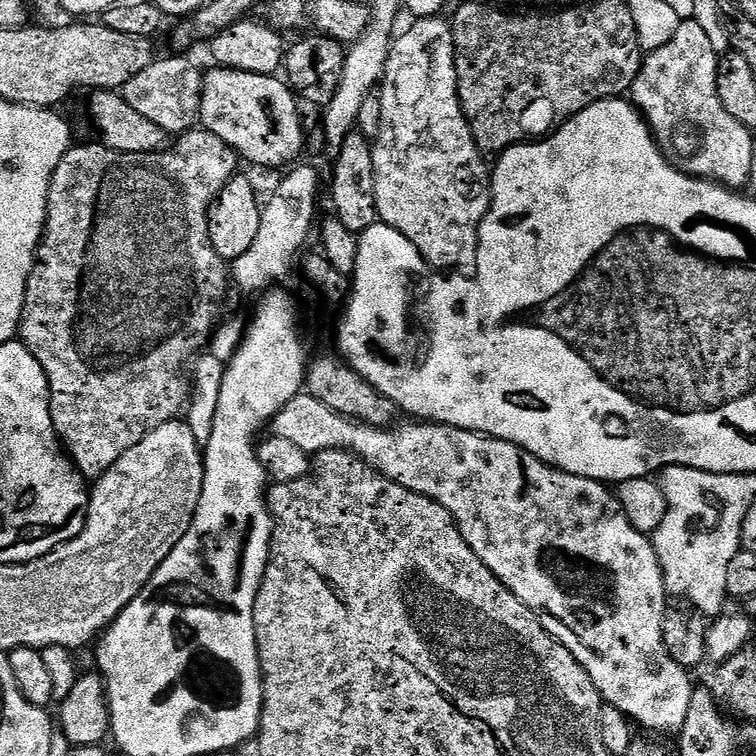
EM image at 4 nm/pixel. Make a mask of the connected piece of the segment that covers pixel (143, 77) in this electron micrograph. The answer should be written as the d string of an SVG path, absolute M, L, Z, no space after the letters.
M172 56L152 63L142 74L138 74L125 84L122 94L142 118L150 118L166 134L183 134L197 127L200 119L200 103L204 97L204 77L201 69L196 69L188 60Z

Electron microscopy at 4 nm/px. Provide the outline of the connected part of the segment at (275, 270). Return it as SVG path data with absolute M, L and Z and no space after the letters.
M303 164L293 167L276 188L270 200L261 209L258 237L242 258L231 261L231 283L246 294L263 293L276 282L282 281L292 268L292 264L307 242L318 204L318 174L310 166Z

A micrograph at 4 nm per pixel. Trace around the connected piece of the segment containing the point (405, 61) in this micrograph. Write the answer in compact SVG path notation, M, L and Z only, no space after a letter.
M444 18L417 19L409 32L401 31L392 41L392 49L386 62L382 89L379 93L382 102L382 130L380 139L375 141L374 170L374 194L376 195L376 214L381 224L388 224L398 234L406 234L414 246L418 246L418 254L430 265L433 270L464 270L464 267L475 265L476 250L480 246L480 225L488 217L492 210L492 178L490 175L490 164L487 164L485 153L480 151L476 145L474 134L468 125L468 119L458 98L458 74L456 73L456 47L454 46L454 34L451 23Z

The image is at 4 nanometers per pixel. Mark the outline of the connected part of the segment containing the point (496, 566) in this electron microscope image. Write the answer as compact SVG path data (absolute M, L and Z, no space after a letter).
M301 394L293 398L284 407L283 411L270 422L270 432L271 435L298 445L309 454L330 452L332 450L353 452L355 456L367 462L375 472L380 472L386 478L398 482L398 486L406 486L406 490L414 490L418 494L422 494L426 498L441 504L454 518L454 522L458 526L462 538L466 538L470 550L474 550L474 554L478 554L480 561L539 618L544 629L558 643L566 646L566 650L570 650L570 654L580 663L582 670L586 670L586 674L590 674L594 686L600 692L600 699L605 705L623 712L629 720L635 722L639 727L641 724L642 727L649 728L652 731L649 733L652 734L672 731L672 733L675 733L683 728L686 722L686 714L690 710L690 698L694 691L694 683L692 684L691 678L688 677L691 676L689 669L678 666L678 662L674 662L674 658L670 658L662 638L666 611L666 605L664 605L664 600L666 601L664 571L660 569L660 563L656 557L656 548L652 545L651 539L631 525L626 510L620 505L617 493L607 483L575 476L569 472L563 472L561 468L552 468L549 464L543 464L538 457L530 454L525 448L519 448L517 444L511 444L505 440L496 440L492 436L482 436L478 432L462 430L445 424L431 422L408 423L412 424L404 424L401 428L399 426L393 428L366 426L356 420L346 418L342 414L334 414L334 410L330 410L330 406L322 406L322 402L318 402L318 398L314 398L311 394Z

